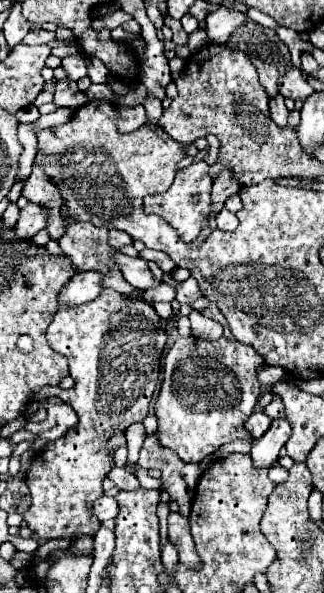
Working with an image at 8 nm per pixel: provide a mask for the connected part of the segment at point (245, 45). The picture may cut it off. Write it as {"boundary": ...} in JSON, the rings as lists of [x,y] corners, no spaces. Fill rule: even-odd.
{"boundary":[[[245,19],[245,23],[233,31],[229,41],[231,47],[249,55],[259,73],[259,83],[269,97],[275,97],[279,93],[279,77],[283,75],[283,69],[291,65],[289,51],[285,43],[281,43],[277,33],[251,19]]]}

